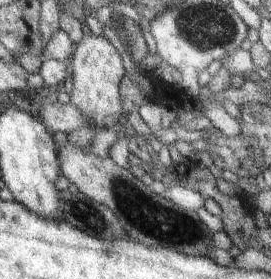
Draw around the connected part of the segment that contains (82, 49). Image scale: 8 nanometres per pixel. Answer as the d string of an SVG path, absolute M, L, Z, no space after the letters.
M94 34L83 35L83 38L73 46L73 52L68 59L68 76L72 82L69 103L81 111L88 122L91 122L90 129L105 128L120 123L119 118L125 115L119 98L119 85L124 77L124 65L118 51L108 40Z

